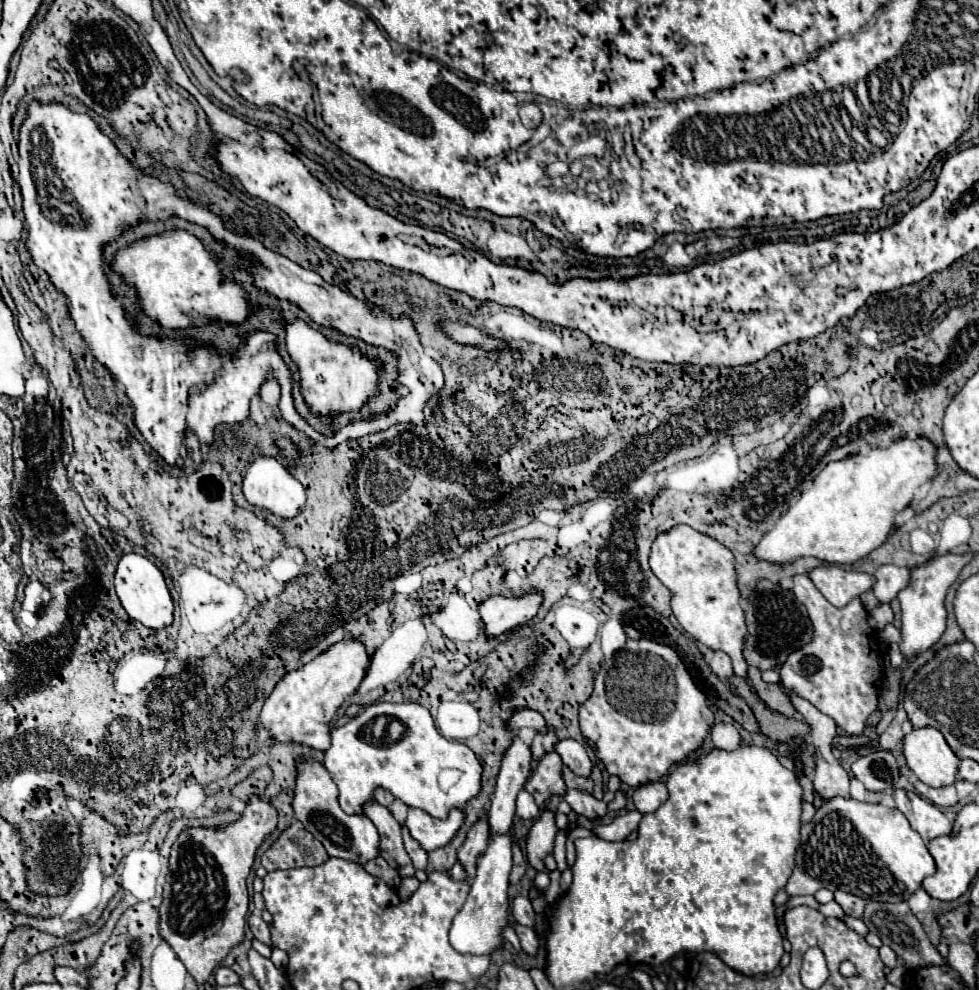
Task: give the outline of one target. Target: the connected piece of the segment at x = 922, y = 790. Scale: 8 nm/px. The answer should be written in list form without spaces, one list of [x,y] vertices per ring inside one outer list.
[[[921,781],[915,783],[915,791],[919,795],[923,795],[925,799],[933,801],[935,805],[941,805],[941,807],[951,807],[957,803],[957,793],[955,793],[955,787],[953,785],[947,785],[947,787],[939,787],[939,789],[933,789]]]

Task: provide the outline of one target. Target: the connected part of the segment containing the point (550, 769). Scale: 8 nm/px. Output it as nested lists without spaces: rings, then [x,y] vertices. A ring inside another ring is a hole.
[[[549,751],[549,753],[543,753],[543,757],[537,761],[537,767],[531,771],[525,783],[525,789],[535,797],[539,807],[545,807],[545,803],[553,795],[565,793],[561,767],[563,767],[561,757],[555,751]]]

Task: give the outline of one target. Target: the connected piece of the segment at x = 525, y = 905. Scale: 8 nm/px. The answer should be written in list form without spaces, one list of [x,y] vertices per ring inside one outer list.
[[[523,895],[513,897],[511,915],[519,925],[525,925],[525,927],[533,927],[535,925],[535,911],[531,907],[531,901],[527,897],[523,897]]]

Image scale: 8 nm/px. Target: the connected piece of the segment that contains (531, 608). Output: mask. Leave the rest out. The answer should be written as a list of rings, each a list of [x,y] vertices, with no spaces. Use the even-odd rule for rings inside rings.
[[[529,591],[517,597],[507,597],[499,593],[489,595],[479,605],[479,613],[485,621],[485,633],[491,637],[499,637],[501,633],[525,625],[529,619],[537,615],[541,603],[543,595],[539,591]]]

